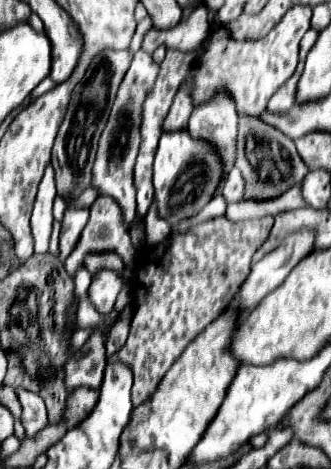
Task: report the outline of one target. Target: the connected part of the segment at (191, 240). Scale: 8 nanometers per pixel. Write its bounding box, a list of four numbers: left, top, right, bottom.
[107,215,273,405]

